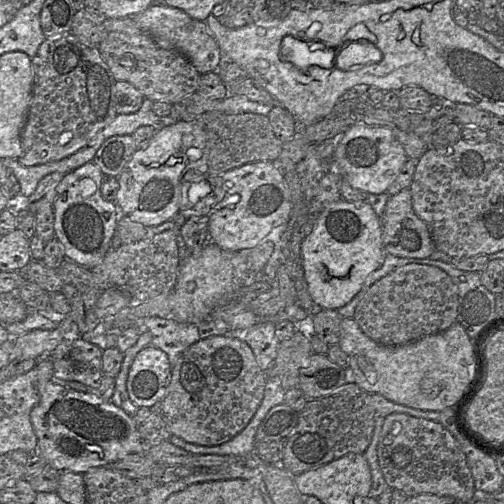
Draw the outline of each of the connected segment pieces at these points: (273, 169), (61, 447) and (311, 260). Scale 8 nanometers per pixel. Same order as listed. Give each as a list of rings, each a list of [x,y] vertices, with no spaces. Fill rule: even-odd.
[[[271,161],[247,163],[222,175],[224,196],[208,215],[208,232],[220,248],[238,252],[251,250],[275,227],[286,224],[291,201],[282,171]]]
[[[47,381],[39,391],[39,402],[30,413],[30,420],[37,436],[37,453],[48,466],[59,472],[70,471],[85,474],[89,469],[106,466],[132,453],[142,453],[142,438],[134,418],[110,400],[104,400],[95,392],[75,391],[69,387]]]
[[[340,199],[330,203],[320,213],[311,233],[302,242],[302,257],[309,294],[321,309],[334,309],[348,304],[361,290],[370,273],[383,262],[384,249],[381,220],[367,201]]]

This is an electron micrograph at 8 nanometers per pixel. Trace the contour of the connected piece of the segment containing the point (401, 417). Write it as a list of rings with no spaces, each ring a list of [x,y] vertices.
[[[401,413],[388,415],[384,419],[377,455],[388,488],[400,490],[408,497],[433,494],[464,503],[478,497],[465,454],[451,433],[439,423]]]

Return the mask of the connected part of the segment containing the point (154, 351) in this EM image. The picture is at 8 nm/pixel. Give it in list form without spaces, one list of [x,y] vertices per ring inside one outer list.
[[[152,345],[143,348],[133,360],[127,378],[131,401],[139,408],[160,402],[170,382],[172,366],[167,354]]]

